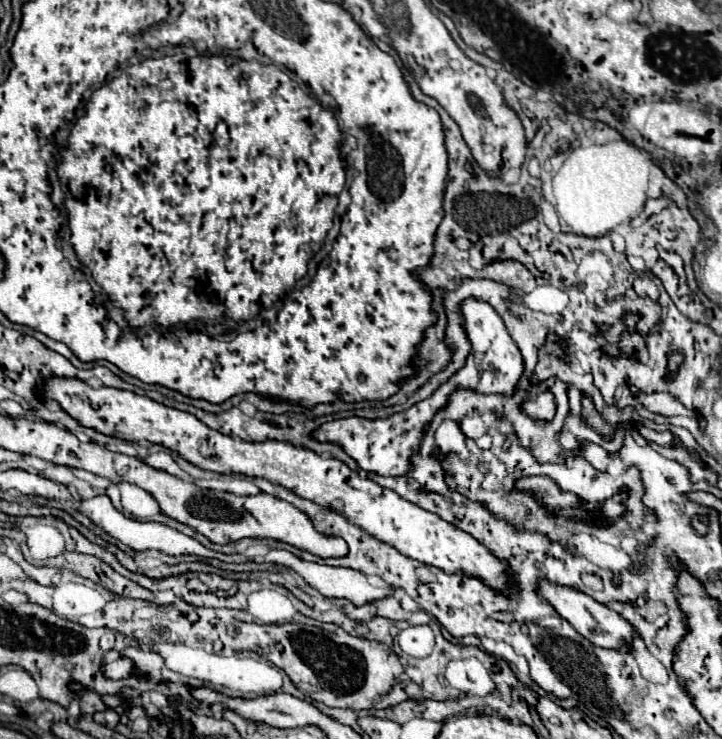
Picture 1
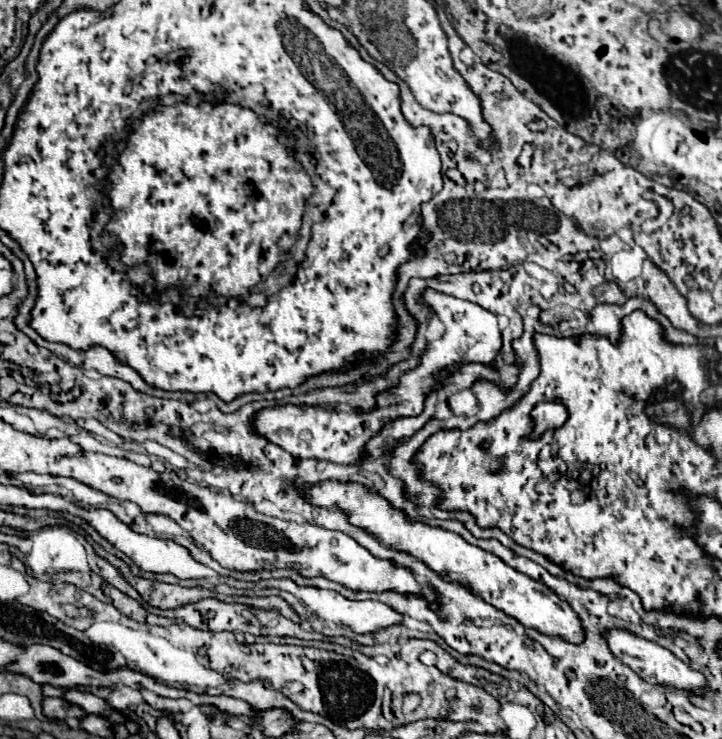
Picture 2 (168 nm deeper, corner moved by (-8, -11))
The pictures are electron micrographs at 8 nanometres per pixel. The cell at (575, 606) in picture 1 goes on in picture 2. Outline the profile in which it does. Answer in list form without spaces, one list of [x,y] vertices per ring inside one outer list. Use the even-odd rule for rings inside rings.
[[[609,628],[607,634],[607,646],[611,650],[611,654],[621,660],[623,664],[627,664],[635,674],[639,674],[643,680],[651,682],[651,684],[665,684],[669,688],[677,688],[677,690],[693,690],[693,692],[701,692],[705,690],[705,678],[703,674],[691,670],[685,662],[681,662],[675,654],[671,654],[669,650],[665,650],[663,646],[643,638],[643,636],[637,636],[629,630],[623,630],[623,628]]]

